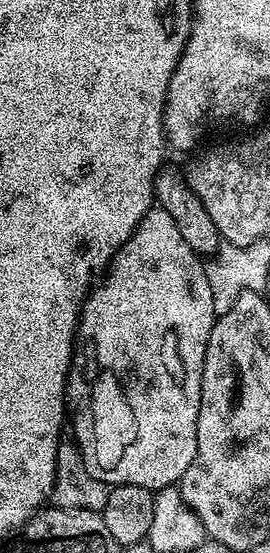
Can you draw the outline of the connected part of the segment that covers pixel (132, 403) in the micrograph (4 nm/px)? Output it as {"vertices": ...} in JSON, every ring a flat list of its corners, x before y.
{"vertices":[[154,205,149,208,143,221,139,221,132,237,113,256,107,268,107,274,104,276,104,278,106,277,105,283,98,282,80,304,75,350,69,366,69,380,65,386,65,397,71,423,73,419,73,431,77,434,75,442,81,449,81,456,87,465,87,473,91,473,91,477,110,485,118,483,139,485,143,489,156,493,165,487,180,484,189,466,197,461,197,418,199,417,199,401,201,400,203,361,215,318,212,309,211,288,208,285,205,266,202,256,196,255,191,249,191,245,187,245,187,241,183,241,183,236,179,234,179,225,175,225,171,213]]}

